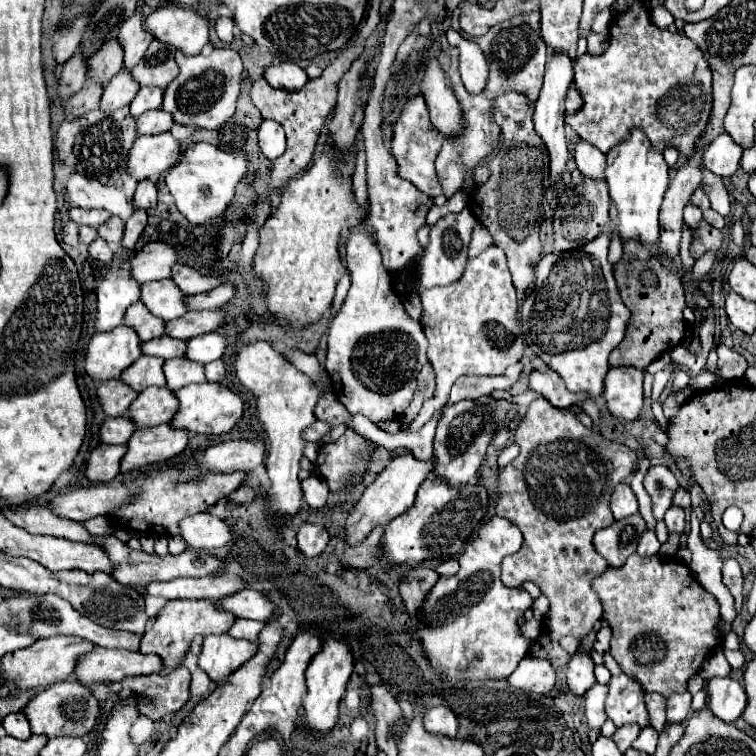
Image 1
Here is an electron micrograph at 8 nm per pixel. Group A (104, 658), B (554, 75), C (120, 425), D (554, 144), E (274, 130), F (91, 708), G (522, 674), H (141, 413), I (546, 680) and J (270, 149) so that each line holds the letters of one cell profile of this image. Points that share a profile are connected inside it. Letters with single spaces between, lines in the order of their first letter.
A
B D
C
E J
F
G I
H

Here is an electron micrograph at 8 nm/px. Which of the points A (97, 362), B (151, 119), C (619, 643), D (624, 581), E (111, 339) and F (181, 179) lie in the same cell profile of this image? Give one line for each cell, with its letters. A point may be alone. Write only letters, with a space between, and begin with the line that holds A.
A E
B
C D
F

